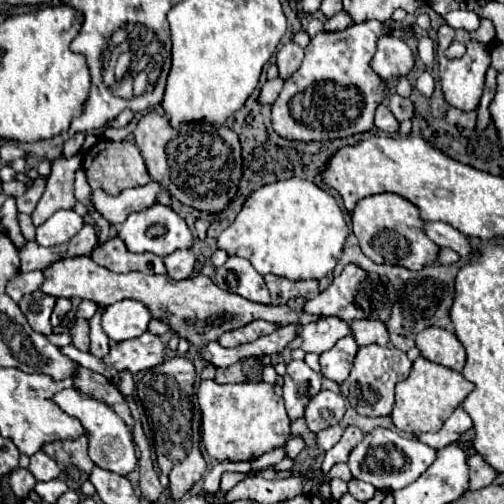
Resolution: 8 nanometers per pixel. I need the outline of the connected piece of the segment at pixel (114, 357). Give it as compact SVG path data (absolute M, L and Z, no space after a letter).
M144 333L132 341L112 343L108 355L104 357L106 365L112 365L118 373L124 369L132 375L152 369L166 359L166 345L154 333Z

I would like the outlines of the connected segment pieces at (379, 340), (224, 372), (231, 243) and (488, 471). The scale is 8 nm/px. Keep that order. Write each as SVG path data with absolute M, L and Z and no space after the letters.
M362 319L362 321L352 321L352 335L356 339L358 345L384 345L390 347L390 337L388 337L388 329L384 323L374 321L374 319Z
M234 363L234 365L226 367L226 369L218 369L214 381L216 383L244 383L246 375L242 373L242 365Z
M286 179L254 191L234 223L220 233L218 247L228 255L248 259L260 275L272 273L302 281L322 279L332 273L342 255L346 237L348 227L334 197L310 181Z
M472 455L468 459L468 465L470 465L470 489L486 487L498 477L498 471L490 467L482 455Z

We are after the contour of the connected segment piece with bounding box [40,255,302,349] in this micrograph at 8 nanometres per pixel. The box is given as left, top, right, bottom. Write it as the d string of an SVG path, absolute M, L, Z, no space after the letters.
M88 255L84 257L68 257L56 261L52 267L44 269L44 283L40 287L42 293L52 297L78 297L78 299L90 299L98 305L112 305L122 299L136 299L144 303L154 319L166 319L170 327L180 335L186 337L196 347L204 347L204 343L216 341L222 333L238 329L248 325L250 321L264 319L270 323L276 323L280 327L296 325L296 337L288 343L290 349L300 347L300 315L290 305L260 305L252 303L236 293L224 291L216 287L208 277L198 275L194 279L174 281L168 275L144 275L144 273L112 273L98 263L94 263Z

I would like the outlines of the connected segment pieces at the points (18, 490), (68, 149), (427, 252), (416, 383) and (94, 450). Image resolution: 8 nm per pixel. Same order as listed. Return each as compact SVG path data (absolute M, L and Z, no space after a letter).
M16 467L16 469L10 473L8 483L10 483L12 491L14 491L20 499L24 499L24 497L28 495L28 491L36 485L36 479L34 479L34 475L32 475L28 469Z
M76 133L74 137L66 139L66 143L64 143L64 157L72 157L72 155L80 153L82 143L84 143L84 133Z
M380 193L360 199L352 211L352 231L360 241L362 253L378 265L388 263L406 269L422 269L426 263L434 261L440 251L440 247L424 235L424 221L420 219L418 209L394 193Z
M418 357L414 361L414 367L410 375L396 385L396 405L392 411L392 423L396 429L420 435L420 433L436 433L444 425L444 421L452 415L452 411L468 397L468 393L474 389L470 381L462 377L462 373L452 371L444 365L432 363L424 357Z
M70 387L70 389L64 389L64 391L58 391L52 401L64 411L68 413L70 417L76 417L82 427L86 429L86 435L88 435L88 455L90 459L106 469L106 471L112 471L112 473L118 473L118 475L128 475L134 465L136 465L136 459L134 459L134 443L132 443L132 431L130 427L112 411L110 405L106 405L104 401L100 399L92 399L88 397L86 393L78 391L76 387Z

